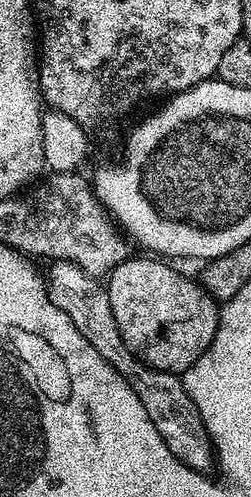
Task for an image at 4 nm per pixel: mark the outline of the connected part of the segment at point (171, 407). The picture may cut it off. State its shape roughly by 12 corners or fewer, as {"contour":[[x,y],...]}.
{"contour":[[52,262],[47,292],[137,393],[172,453],[210,472],[213,448],[182,378],[135,358],[106,286]]}

